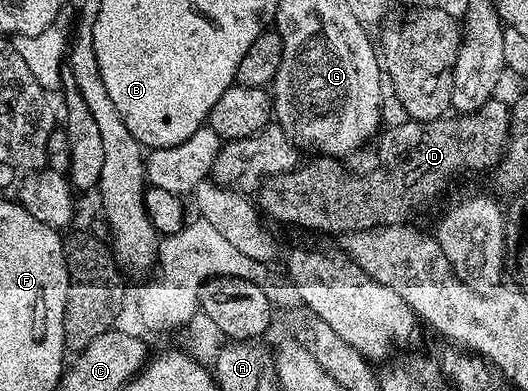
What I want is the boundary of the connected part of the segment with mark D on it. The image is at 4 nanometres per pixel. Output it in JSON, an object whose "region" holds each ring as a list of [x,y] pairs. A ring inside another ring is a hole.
{"region":[[[500,97],[489,99],[486,105],[471,113],[462,113],[456,119],[443,117],[428,122],[404,121],[396,131],[396,143],[404,147],[404,155],[388,151],[384,164],[373,169],[369,175],[351,175],[343,171],[336,161],[316,161],[309,167],[297,166],[296,170],[283,175],[275,175],[259,184],[260,203],[258,207],[265,216],[289,223],[292,227],[306,227],[312,231],[322,231],[326,235],[343,237],[356,231],[372,231],[376,227],[399,227],[407,224],[408,219],[419,207],[424,207],[459,171],[484,171],[494,169],[508,150],[508,134],[512,113],[509,104]]]}

